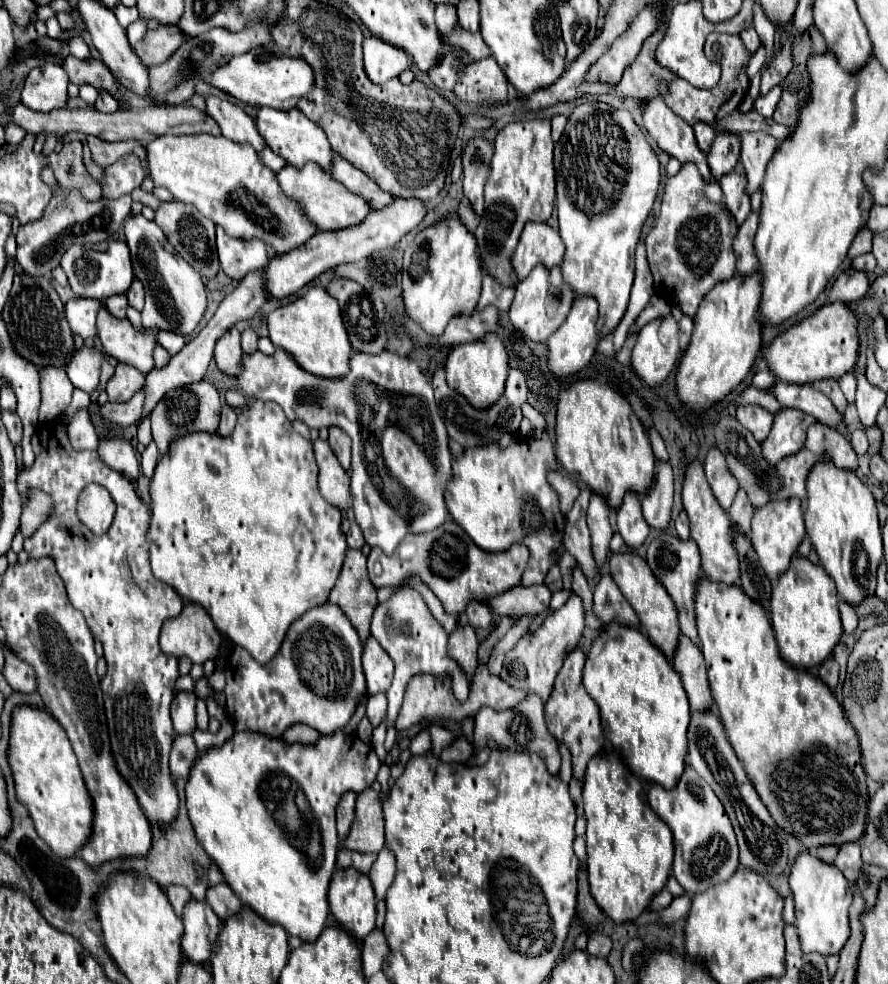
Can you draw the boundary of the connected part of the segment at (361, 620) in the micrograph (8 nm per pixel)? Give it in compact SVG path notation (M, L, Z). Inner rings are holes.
M347 549L343 569L335 587L331 589L329 603L337 605L347 615L361 643L365 643L369 637L371 615L377 607L377 589L367 577L365 555L361 551Z

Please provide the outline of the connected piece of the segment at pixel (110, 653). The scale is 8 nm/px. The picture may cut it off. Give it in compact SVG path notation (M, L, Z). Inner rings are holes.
M55 423L57 425L51 425L55 437L47 443L43 459L35 459L33 467L21 469L17 475L17 489L23 505L31 489L51 495L55 505L41 527L25 539L25 551L29 559L51 557L55 561L73 607L85 615L89 629L103 643L107 675L101 687L113 755L151 825L165 829L175 819L179 805L175 781L169 771L169 747L175 735L169 705L175 697L173 687L179 671L177 657L167 657L161 651L159 633L167 617L181 613L183 601L171 585L155 577L151 585L153 573L145 541L151 511L141 503L131 479L115 475L115 471L105 471L95 451L73 449L65 423ZM91 483L105 487L116 505L115 521L107 535L101 537L89 531L77 517L77 499Z

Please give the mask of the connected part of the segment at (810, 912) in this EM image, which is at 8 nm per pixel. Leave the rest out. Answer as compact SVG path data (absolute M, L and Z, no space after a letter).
M803 851L797 855L791 873L789 873L789 887L795 899L795 927L799 933L799 941L801 941L801 949L805 953L821 953L821 955L831 955L831 953L839 953L843 949L843 945L849 939L849 907L853 903L853 887L851 883L841 875L841 871L837 871L835 865L823 863L821 859L817 859L815 855L811 855L809 851Z

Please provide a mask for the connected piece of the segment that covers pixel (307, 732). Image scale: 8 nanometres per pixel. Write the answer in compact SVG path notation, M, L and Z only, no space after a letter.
M297 725L297 727L289 727L289 731L283 733L283 739L287 743L315 743L319 739L319 733L311 727Z

